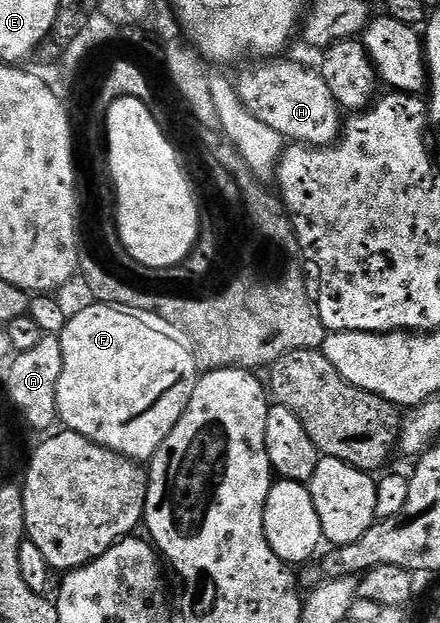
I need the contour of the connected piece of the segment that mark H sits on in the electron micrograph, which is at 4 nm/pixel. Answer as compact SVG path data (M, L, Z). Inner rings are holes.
M272 57L267 61L249 63L252 64L240 76L235 76L236 92L238 97L242 97L242 105L246 105L246 109L250 109L262 125L270 125L270 129L283 135L285 140L305 147L331 147L339 140L342 134L342 108L315 66L303 67L300 63L291 63L288 57Z

